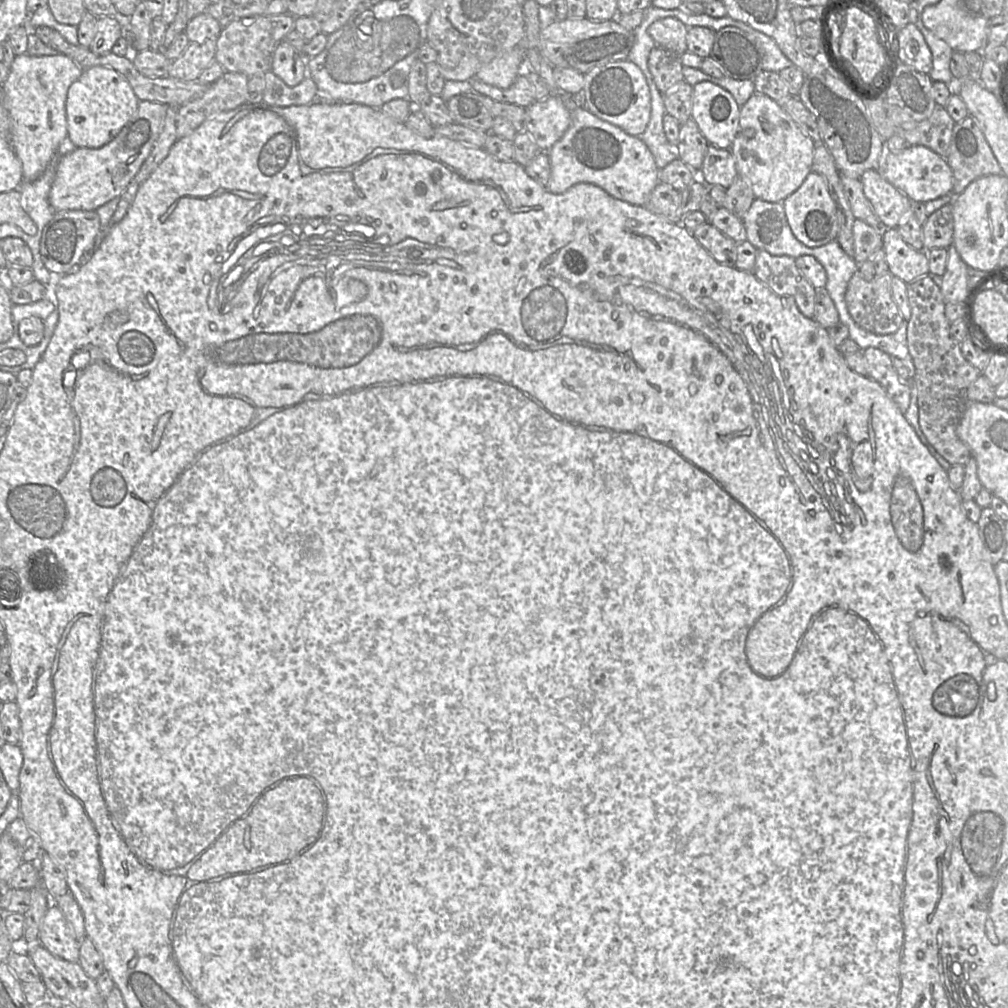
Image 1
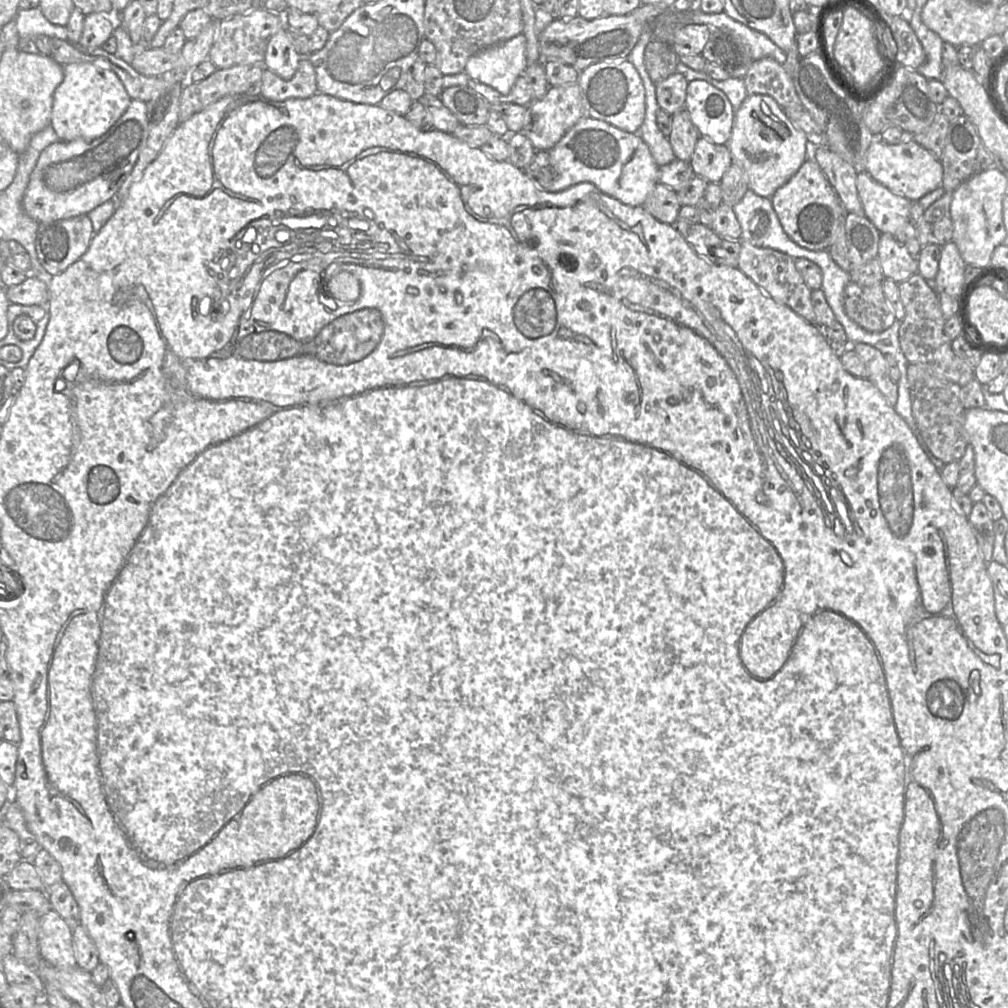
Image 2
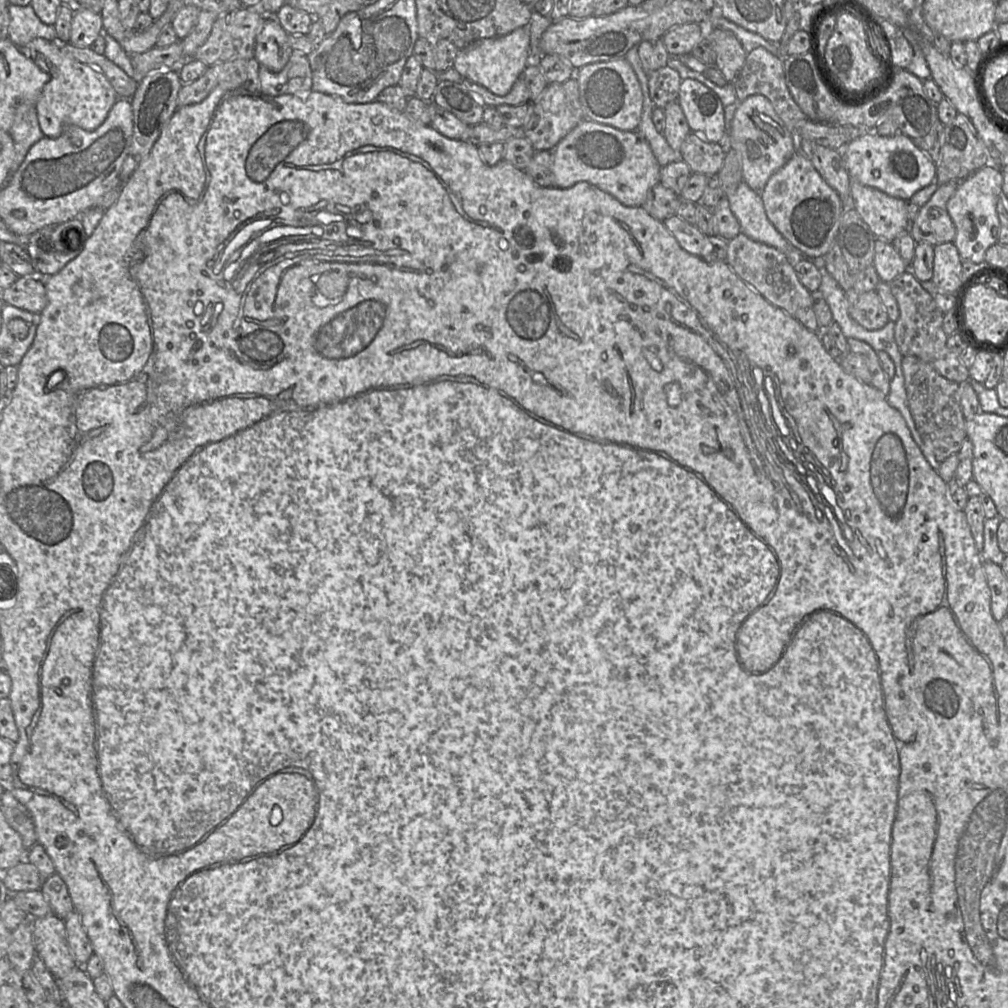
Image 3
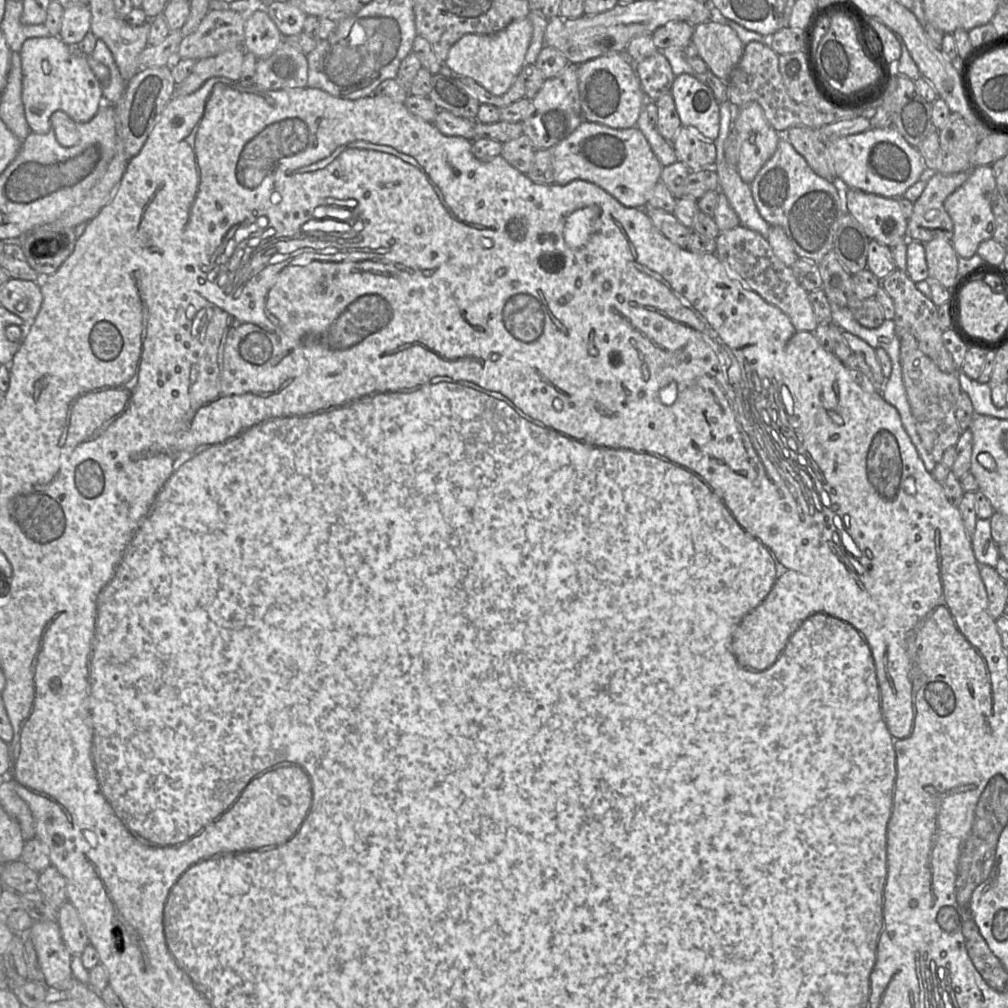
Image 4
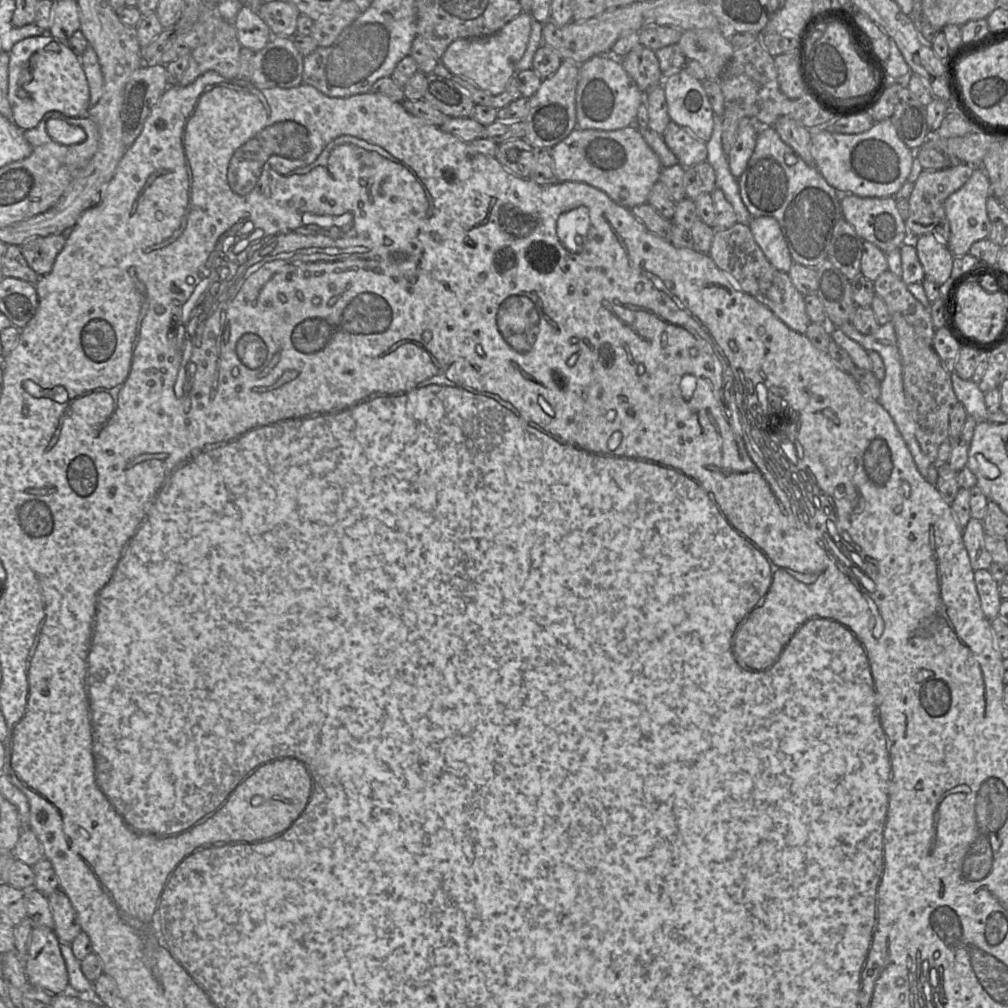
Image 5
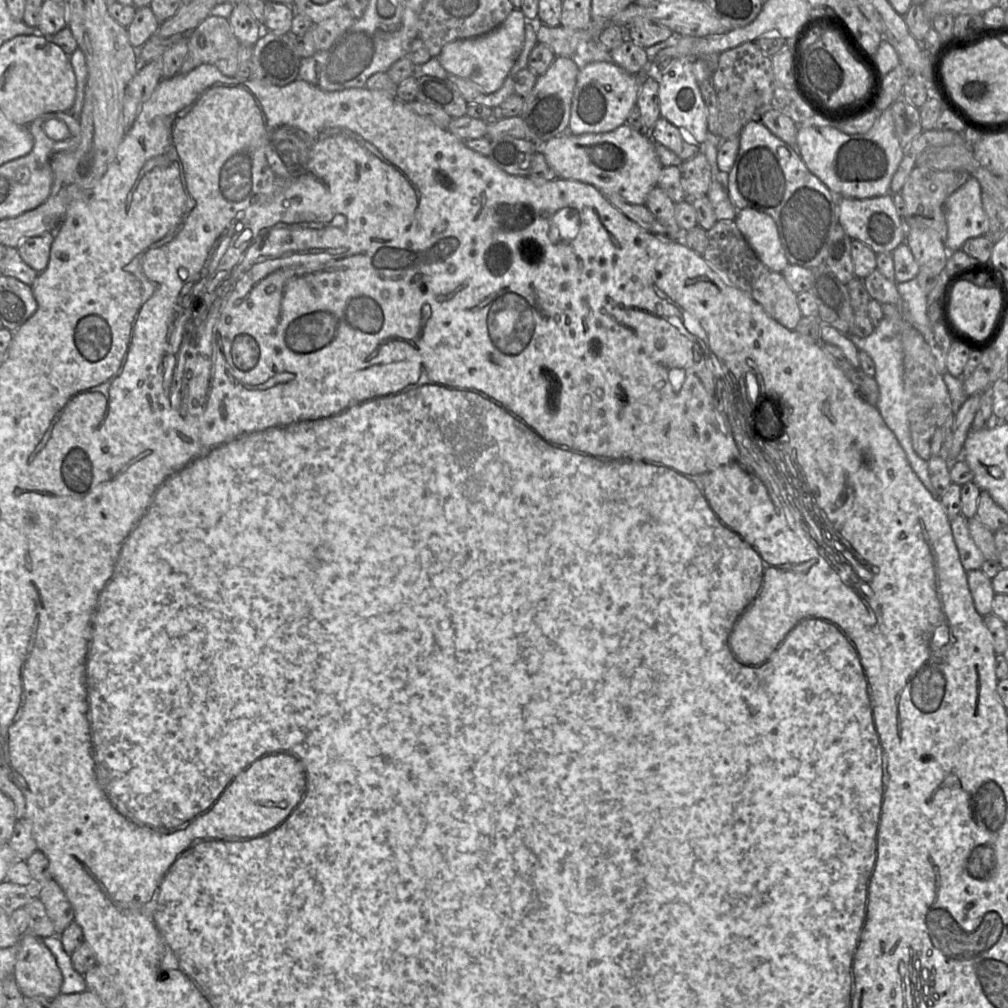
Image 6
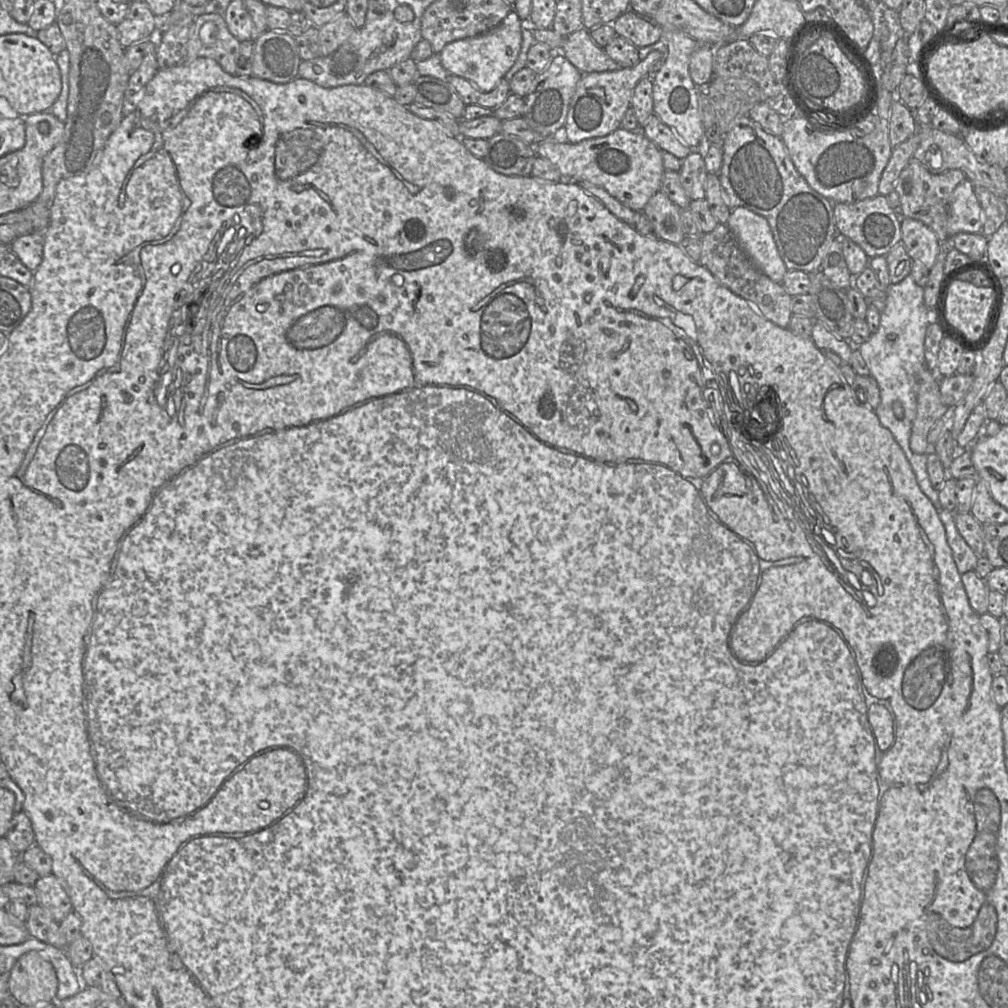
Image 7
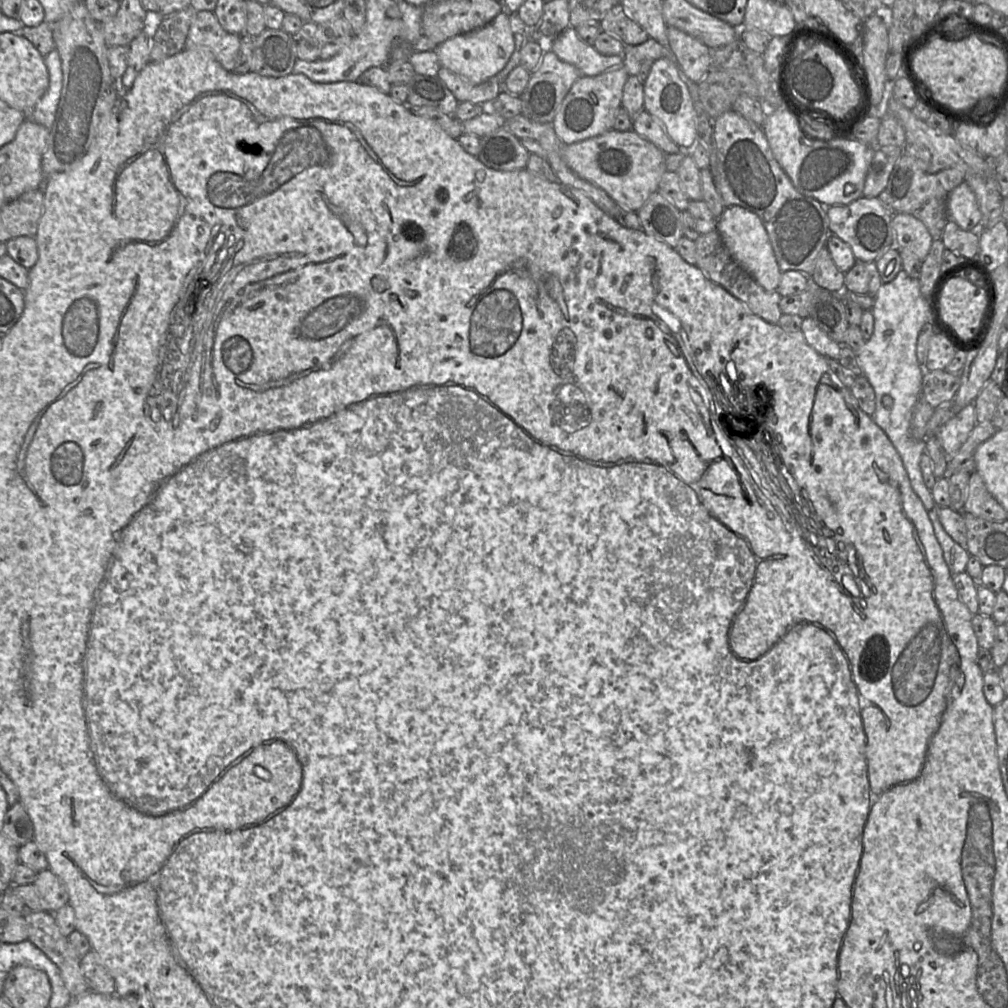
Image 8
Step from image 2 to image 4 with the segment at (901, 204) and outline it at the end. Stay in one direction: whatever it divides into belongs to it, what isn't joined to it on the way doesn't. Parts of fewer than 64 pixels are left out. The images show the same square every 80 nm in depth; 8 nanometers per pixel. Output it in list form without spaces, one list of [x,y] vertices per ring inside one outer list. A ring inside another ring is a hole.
[[[843,188],[846,210],[861,225],[870,240],[893,246],[906,238],[907,219],[899,198]]]

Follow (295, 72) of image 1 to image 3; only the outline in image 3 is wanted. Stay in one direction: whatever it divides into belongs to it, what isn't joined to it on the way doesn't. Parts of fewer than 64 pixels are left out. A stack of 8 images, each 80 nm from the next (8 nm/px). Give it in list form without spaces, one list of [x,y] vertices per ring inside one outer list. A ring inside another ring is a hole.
[[[266,16],[264,27],[257,36],[255,58],[260,65],[273,72],[281,71],[293,52],[288,43],[288,33],[275,16]]]

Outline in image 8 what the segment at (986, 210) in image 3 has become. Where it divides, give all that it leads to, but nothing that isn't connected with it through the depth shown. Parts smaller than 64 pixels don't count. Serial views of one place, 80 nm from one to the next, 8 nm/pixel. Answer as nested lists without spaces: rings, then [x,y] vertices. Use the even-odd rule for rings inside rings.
[[[963,181],[956,186],[947,199],[947,221],[951,220],[961,229],[971,231],[981,227],[982,214],[976,196]]]

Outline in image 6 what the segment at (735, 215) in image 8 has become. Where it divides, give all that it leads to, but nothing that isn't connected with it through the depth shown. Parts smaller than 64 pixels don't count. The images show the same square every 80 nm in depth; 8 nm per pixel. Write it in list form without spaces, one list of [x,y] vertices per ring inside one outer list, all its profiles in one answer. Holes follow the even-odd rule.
[[[747,208],[738,211],[734,222],[767,268],[777,273],[787,268],[789,262],[772,217]]]

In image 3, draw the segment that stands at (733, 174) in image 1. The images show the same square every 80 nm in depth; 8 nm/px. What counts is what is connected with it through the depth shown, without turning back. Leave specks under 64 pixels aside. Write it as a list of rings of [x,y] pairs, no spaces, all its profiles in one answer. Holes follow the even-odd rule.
[[[691,132],[681,146],[679,158],[687,163],[692,173],[714,179],[724,163],[725,155],[726,151],[719,143],[708,142]]]

